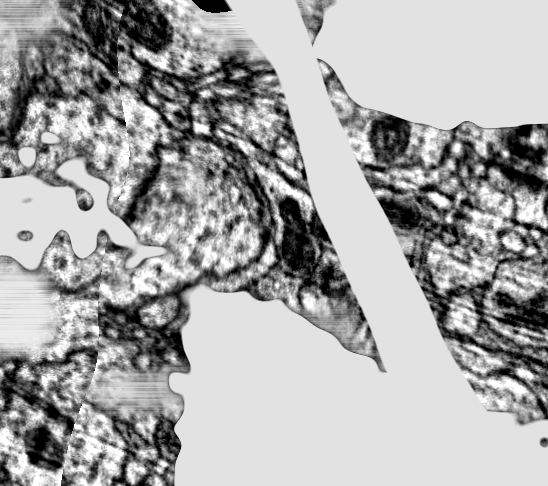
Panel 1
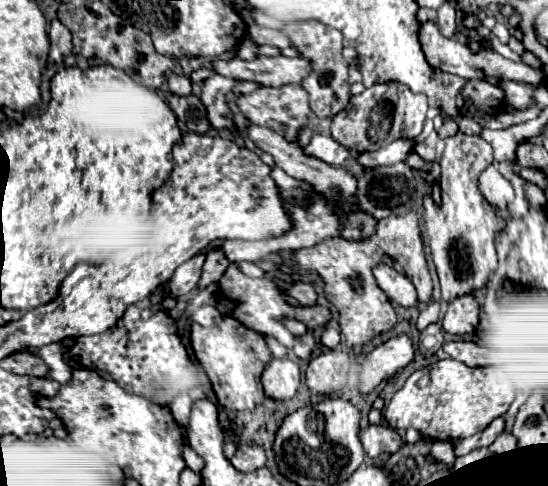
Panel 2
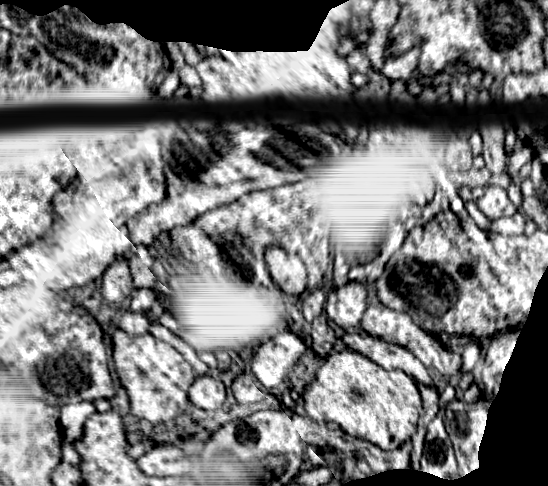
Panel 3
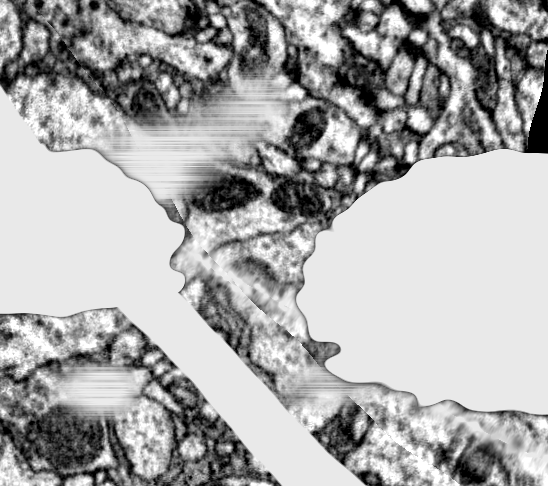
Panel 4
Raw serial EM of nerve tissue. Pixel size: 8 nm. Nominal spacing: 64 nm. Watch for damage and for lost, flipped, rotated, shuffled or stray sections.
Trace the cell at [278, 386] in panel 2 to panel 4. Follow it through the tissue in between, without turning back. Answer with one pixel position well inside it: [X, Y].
[192, 449]

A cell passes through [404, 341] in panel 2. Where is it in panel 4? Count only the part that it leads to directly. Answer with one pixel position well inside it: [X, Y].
[310, 415]

